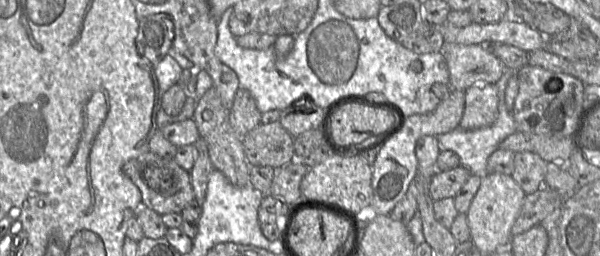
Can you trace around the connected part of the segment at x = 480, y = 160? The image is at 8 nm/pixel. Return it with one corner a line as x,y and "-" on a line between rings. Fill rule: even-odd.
499,100
498,116
491,125
474,130
459,126
441,134
437,136
440,150
455,152
461,166
468,169
471,175
485,176
489,156
506,137
517,131
512,110
506,108
505,100

